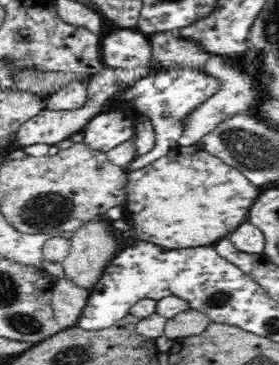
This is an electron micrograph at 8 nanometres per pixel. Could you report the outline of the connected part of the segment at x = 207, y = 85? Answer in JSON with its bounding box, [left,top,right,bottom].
[119,68,221,172]

